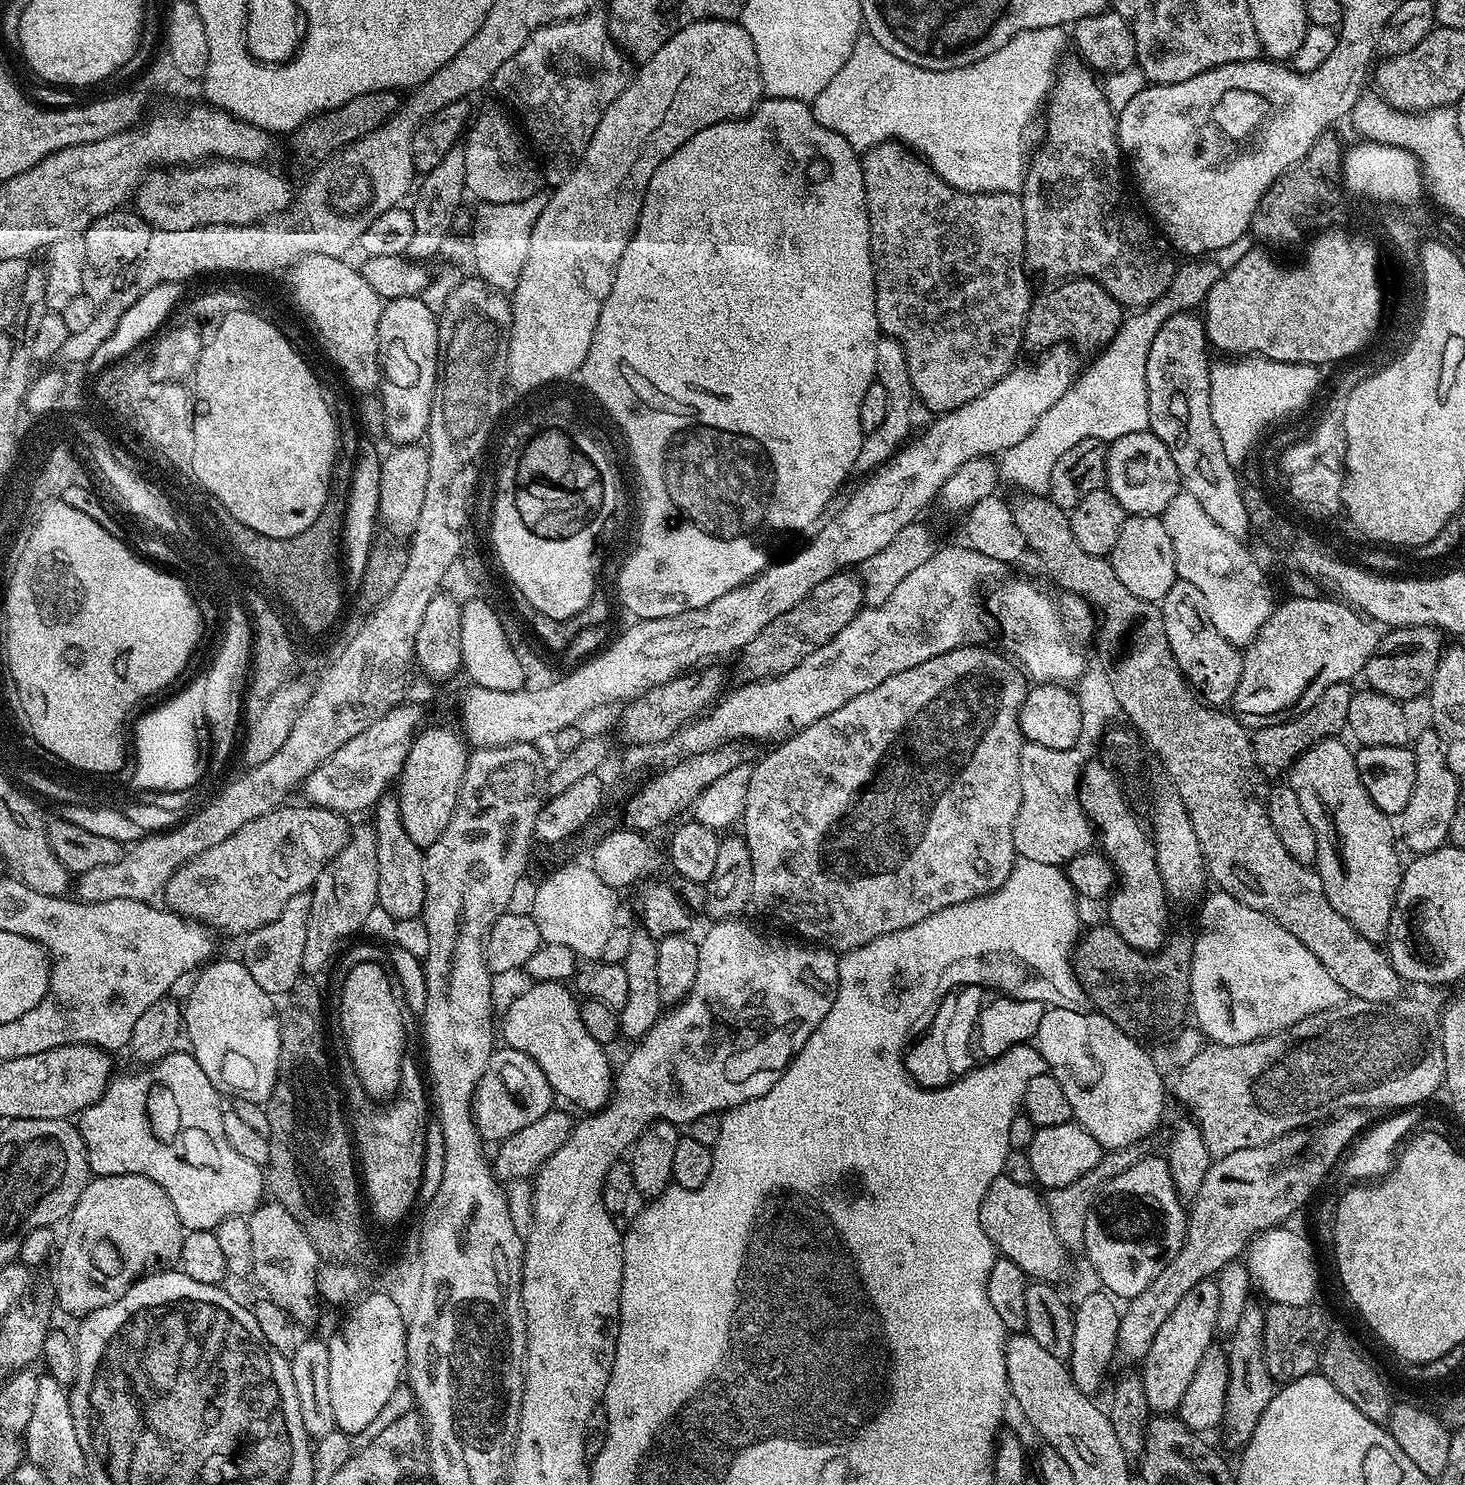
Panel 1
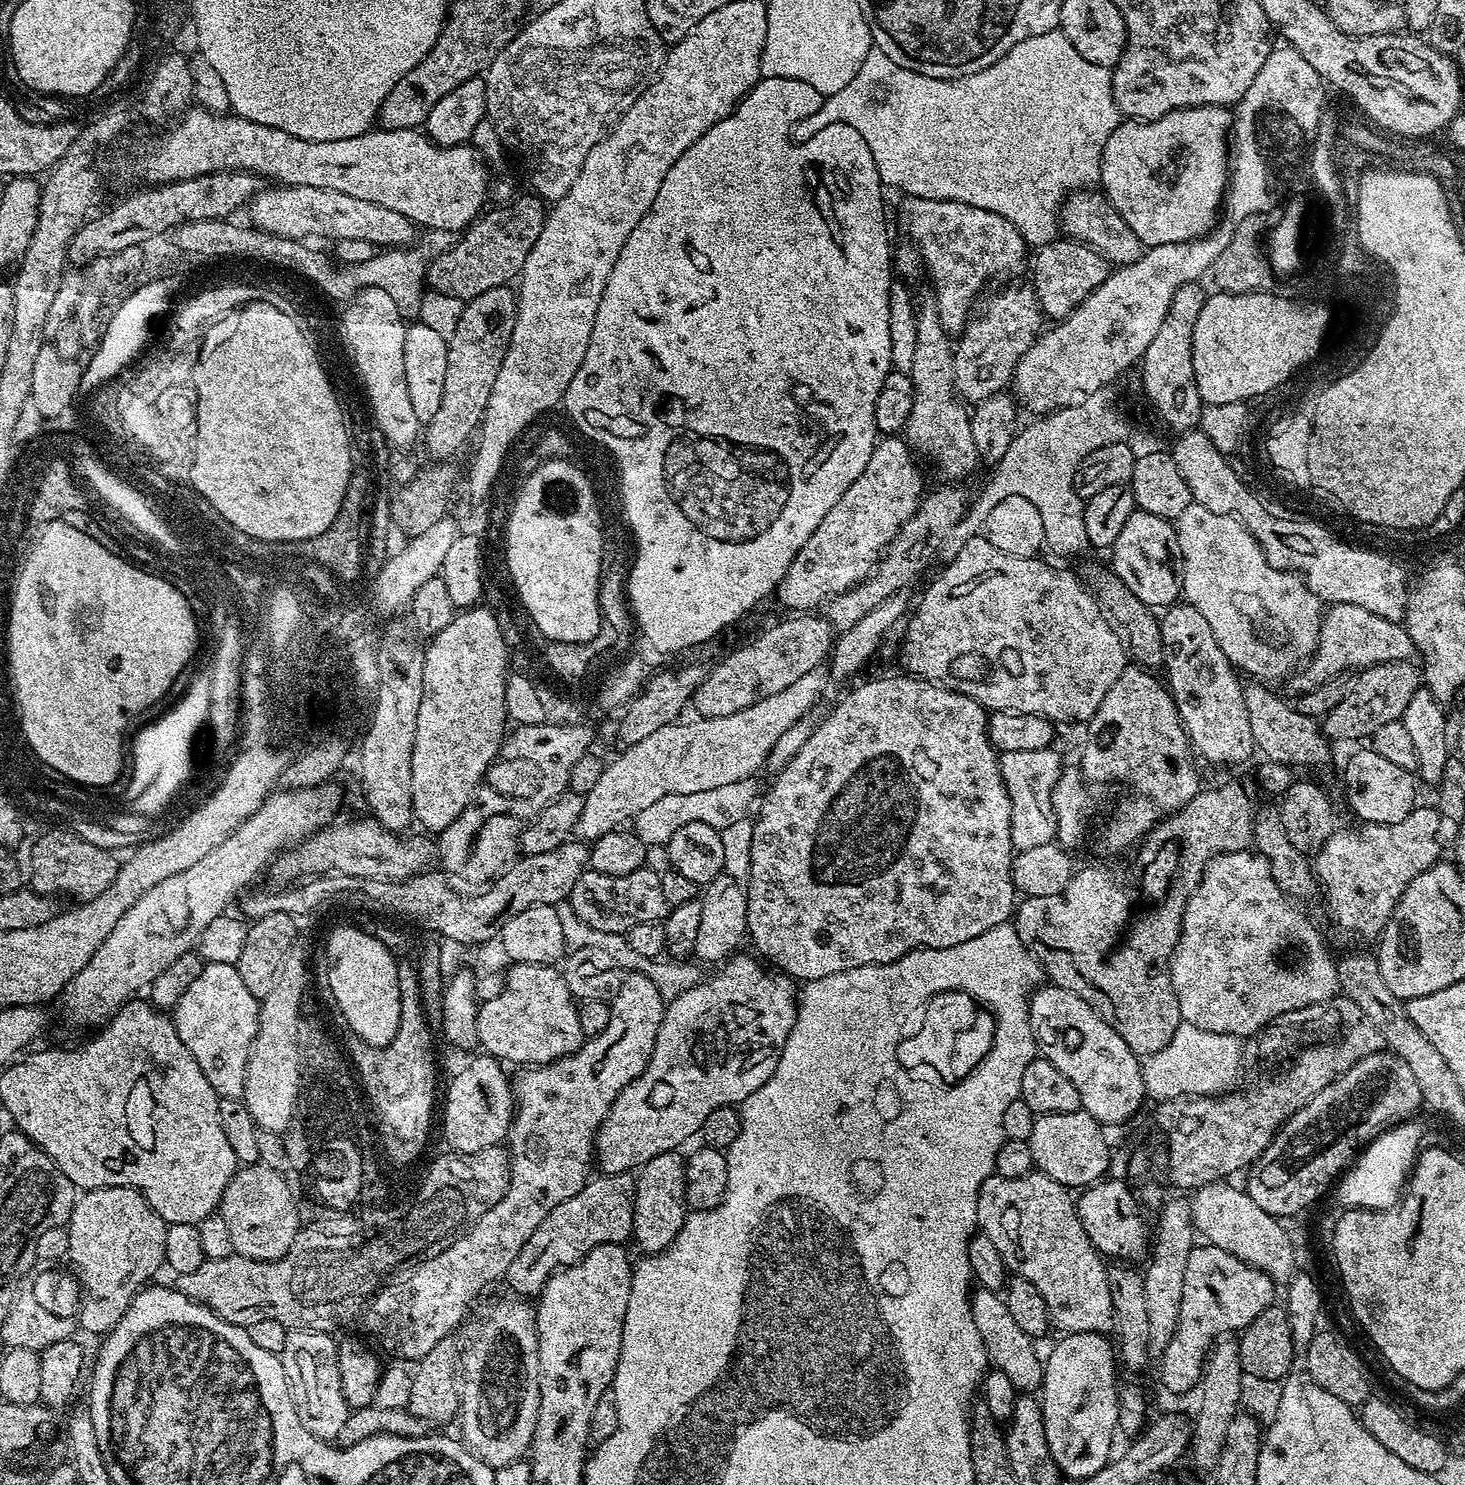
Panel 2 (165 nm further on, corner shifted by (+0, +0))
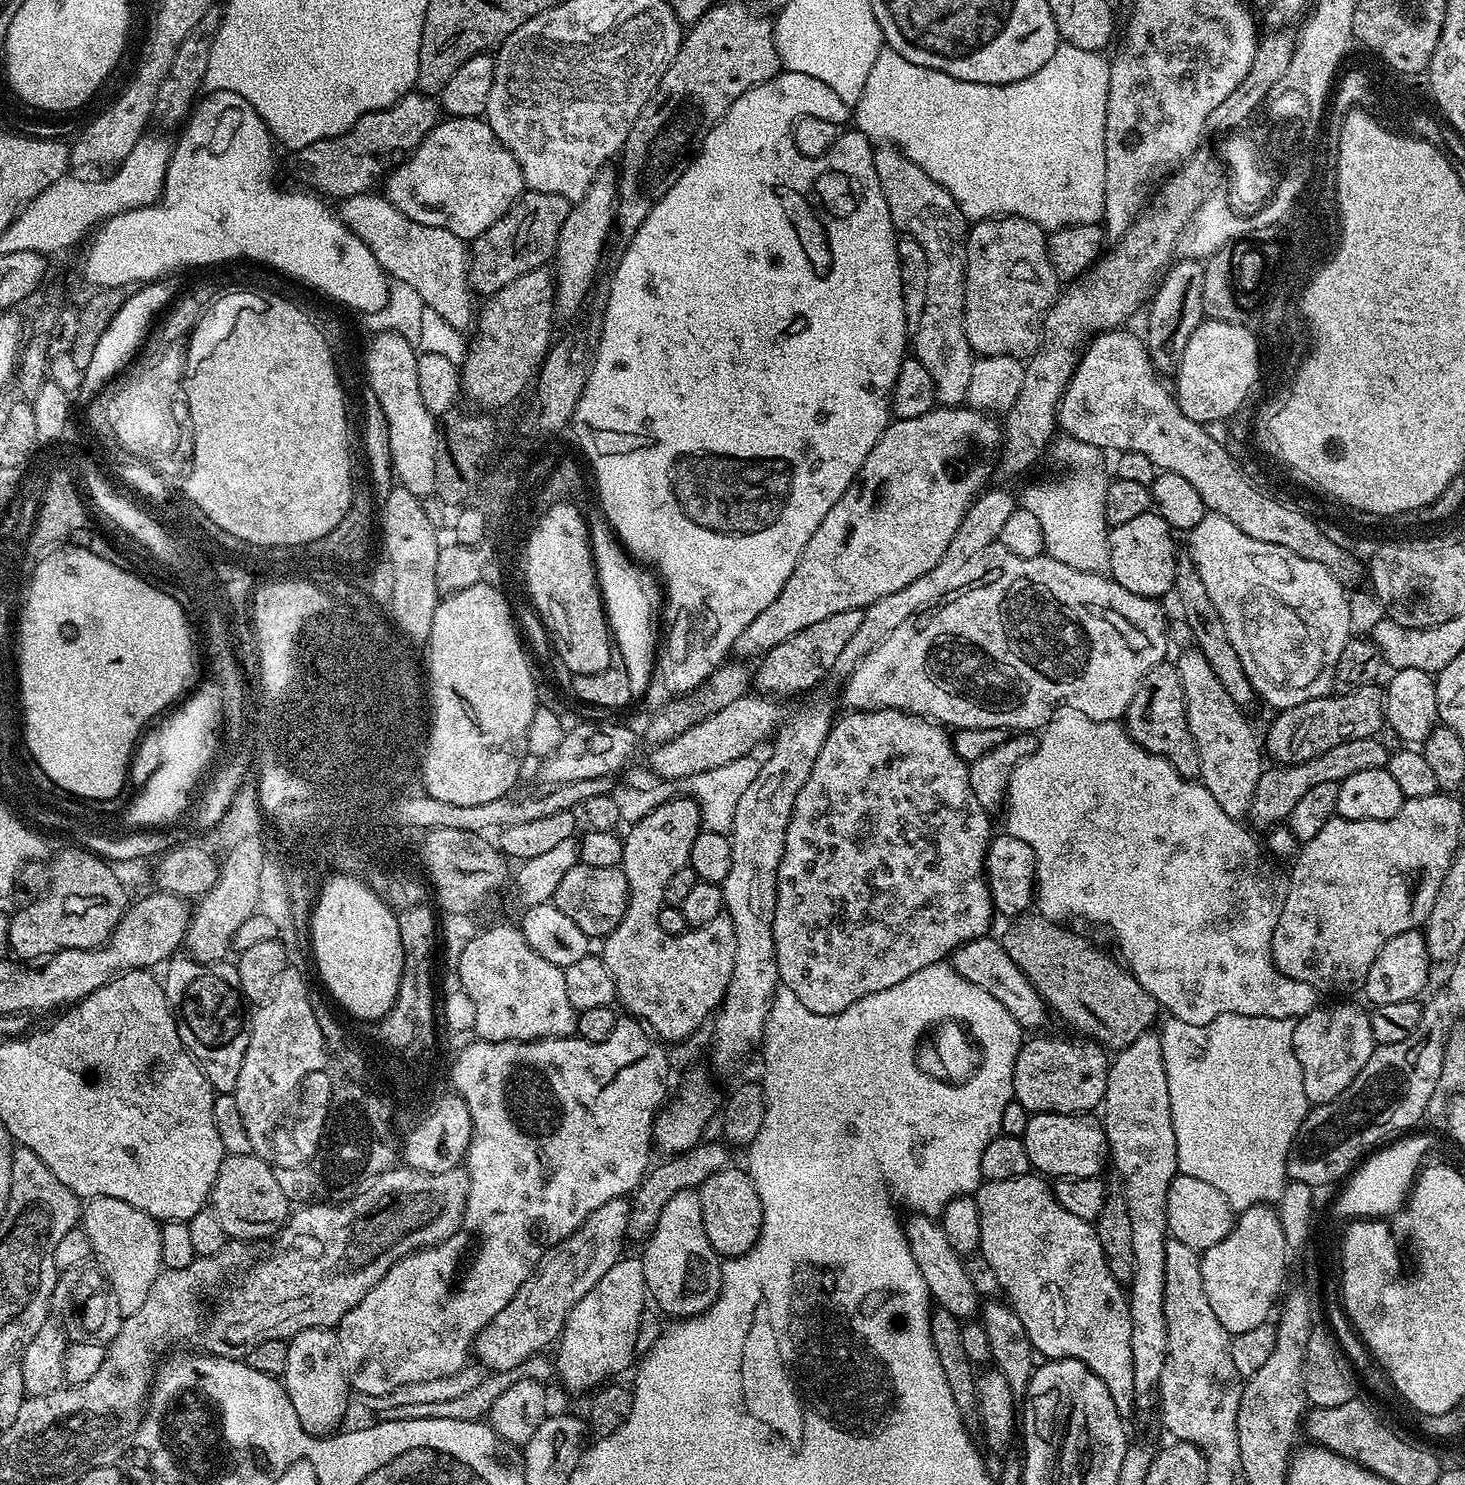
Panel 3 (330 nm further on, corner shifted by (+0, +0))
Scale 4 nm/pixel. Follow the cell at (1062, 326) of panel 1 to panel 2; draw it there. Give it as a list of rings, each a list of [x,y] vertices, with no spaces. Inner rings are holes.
[[[1057,238],[1035,249],[1030,272],[1031,268],[1030,287],[1036,291],[1040,310],[1045,317],[1052,319],[1053,316],[1053,321],[1056,322],[1069,316],[1091,292],[1098,290],[1098,286],[1106,282],[1110,271],[1108,259],[1098,249],[1071,238]]]

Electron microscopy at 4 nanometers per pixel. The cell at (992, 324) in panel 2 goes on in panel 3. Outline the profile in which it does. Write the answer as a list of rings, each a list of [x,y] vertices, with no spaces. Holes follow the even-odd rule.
[[[1017,216],[975,221],[968,229],[966,242],[964,293],[966,338],[977,357],[1033,356],[1040,344],[1044,315],[1058,295],[1045,229]]]

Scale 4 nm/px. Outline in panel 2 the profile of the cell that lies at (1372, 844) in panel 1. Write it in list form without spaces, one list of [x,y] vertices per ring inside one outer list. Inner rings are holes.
[[[1250,682],[1244,687],[1246,710],[1250,714],[1250,734],[1257,753],[1264,755],[1265,761],[1273,764],[1324,764],[1331,758],[1330,741],[1324,735],[1323,727],[1313,717],[1298,714],[1291,703],[1280,696],[1274,696],[1267,685]]]

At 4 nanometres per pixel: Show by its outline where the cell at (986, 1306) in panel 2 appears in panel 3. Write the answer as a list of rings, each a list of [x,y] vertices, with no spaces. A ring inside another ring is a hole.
[[[923,1214],[909,1215],[902,1227],[908,1238],[910,1254],[914,1254],[914,1262],[918,1262],[918,1270],[922,1270],[922,1278],[926,1278],[928,1295],[939,1307],[950,1310],[958,1318],[972,1318],[978,1312],[978,1297],[974,1286],[970,1286],[970,1274],[965,1261],[950,1246],[946,1234],[942,1234],[939,1223],[933,1217]]]

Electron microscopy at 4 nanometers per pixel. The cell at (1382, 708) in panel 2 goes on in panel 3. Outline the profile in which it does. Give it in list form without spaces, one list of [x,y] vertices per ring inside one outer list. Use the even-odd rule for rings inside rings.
[[[1376,684],[1345,691],[1345,696],[1329,694],[1319,696],[1310,702],[1302,702],[1293,708],[1277,711],[1268,728],[1268,737],[1262,744],[1273,756],[1277,765],[1301,764],[1318,754],[1326,754],[1330,746],[1338,746],[1354,738],[1375,737],[1381,727],[1385,727],[1384,692]]]

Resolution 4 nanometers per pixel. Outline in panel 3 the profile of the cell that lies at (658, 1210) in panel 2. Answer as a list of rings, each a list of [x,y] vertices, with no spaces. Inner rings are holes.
[[[696,1188],[678,1190],[662,1206],[658,1222],[647,1240],[643,1241],[644,1253],[638,1256],[647,1295],[672,1318],[698,1316],[705,1312],[716,1293],[720,1291],[721,1257],[712,1251],[702,1226],[702,1206]]]

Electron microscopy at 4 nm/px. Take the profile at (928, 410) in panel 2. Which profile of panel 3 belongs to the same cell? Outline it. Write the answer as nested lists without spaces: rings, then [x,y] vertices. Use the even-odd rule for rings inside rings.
[[[880,146],[872,157],[882,186],[882,198],[886,198],[897,233],[912,236],[918,246],[926,250],[926,306],[922,306],[922,318],[914,329],[915,359],[920,360],[922,366],[930,370],[930,378],[934,378],[937,405],[959,408],[968,398],[974,359],[964,325],[964,271],[970,222],[948,189],[934,182],[922,166],[910,162],[899,148]]]

